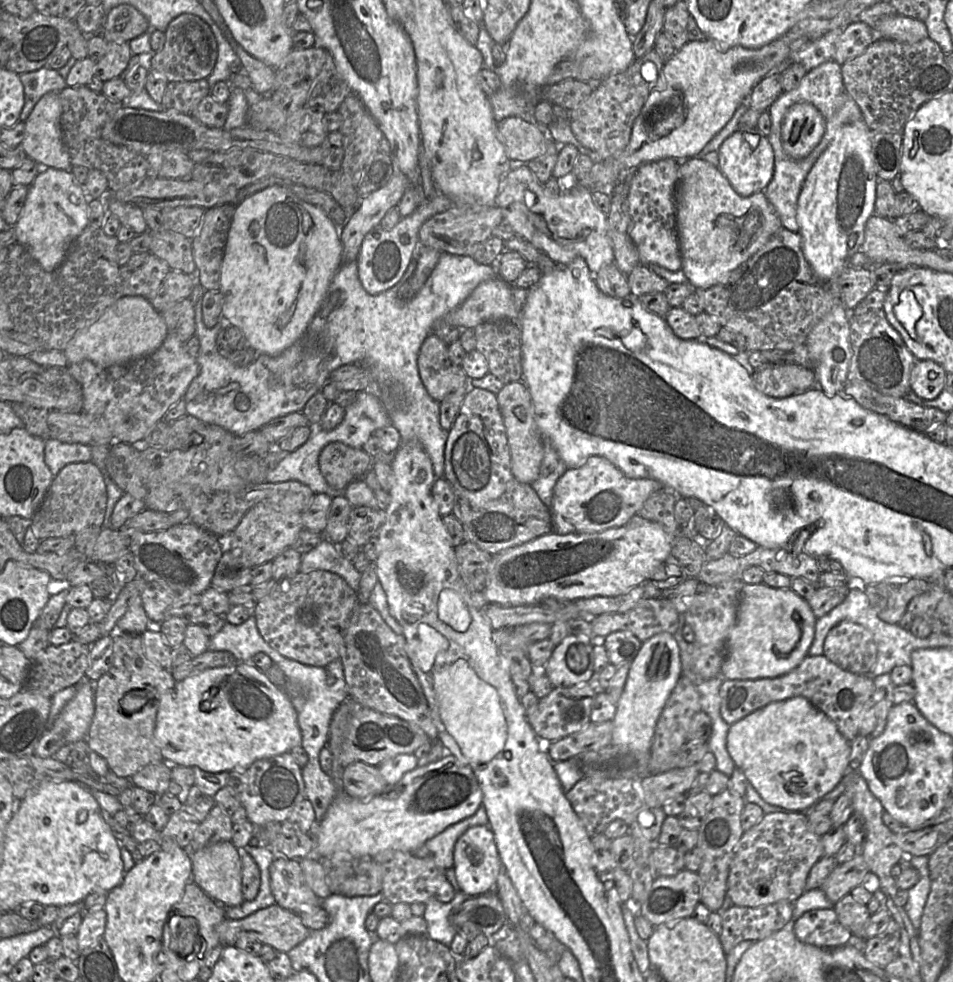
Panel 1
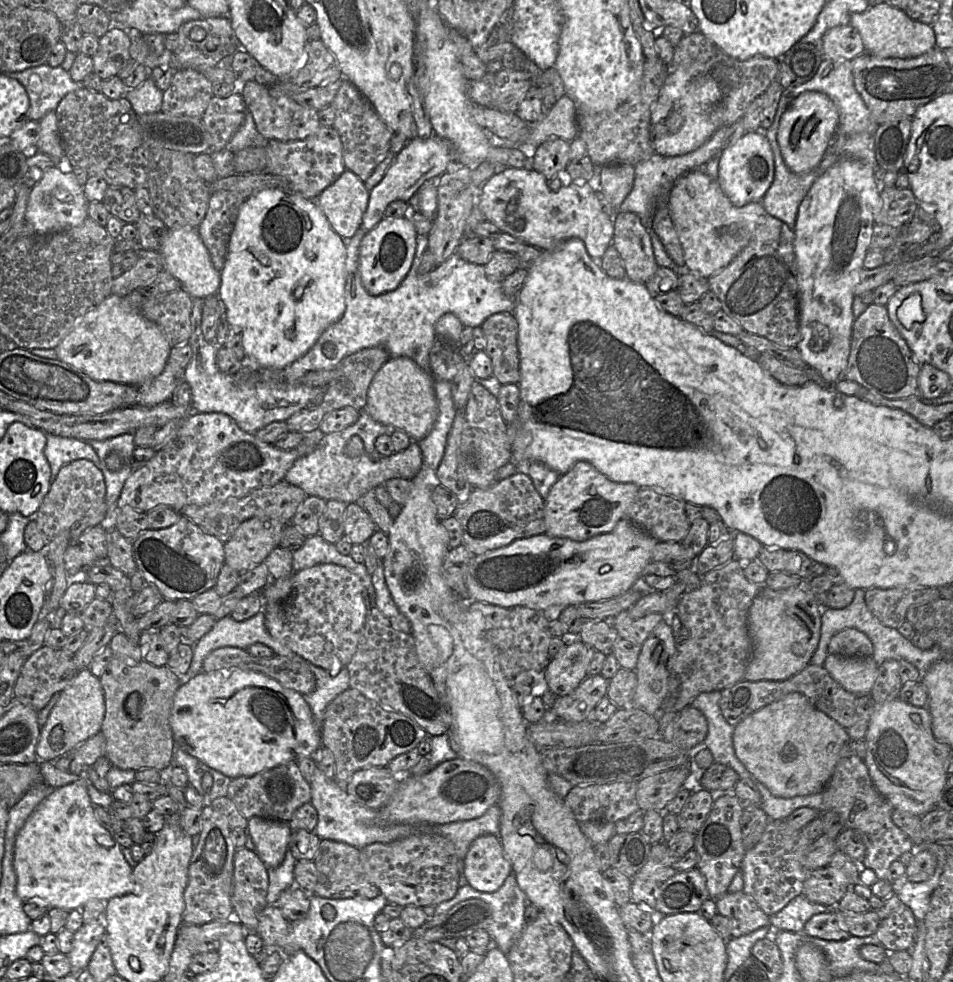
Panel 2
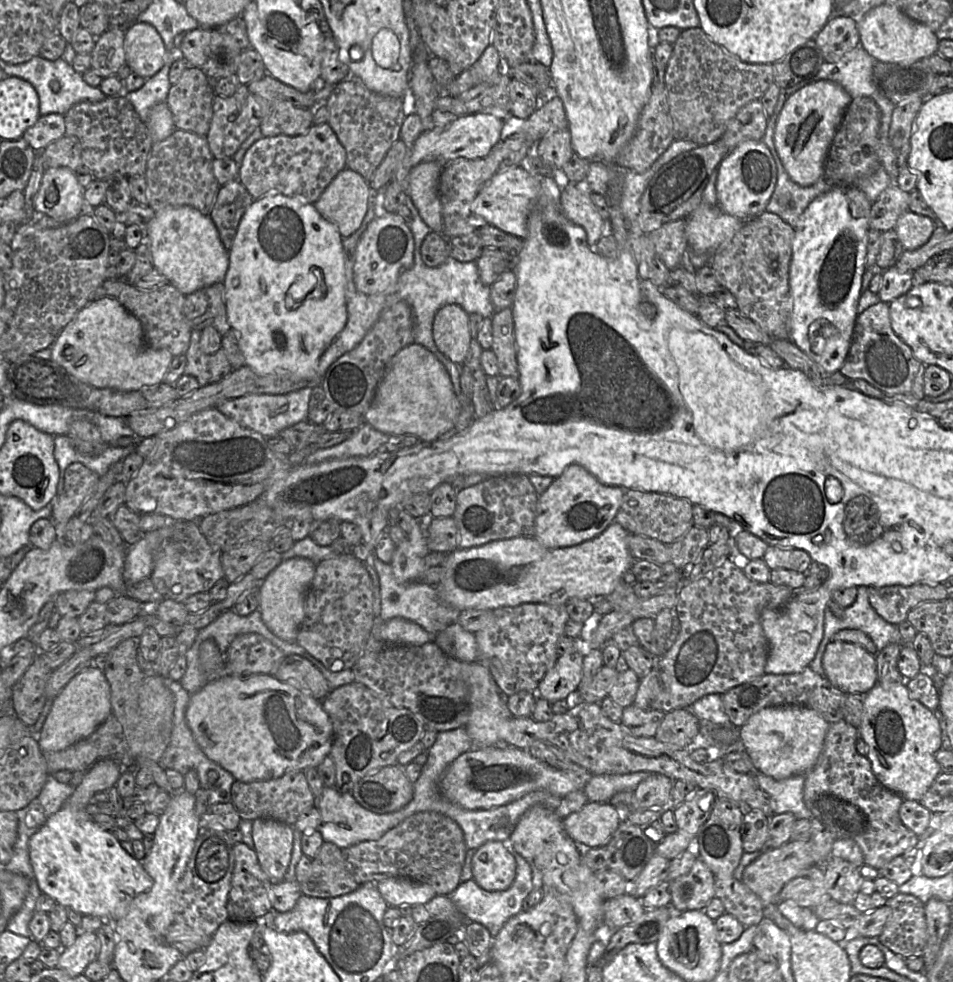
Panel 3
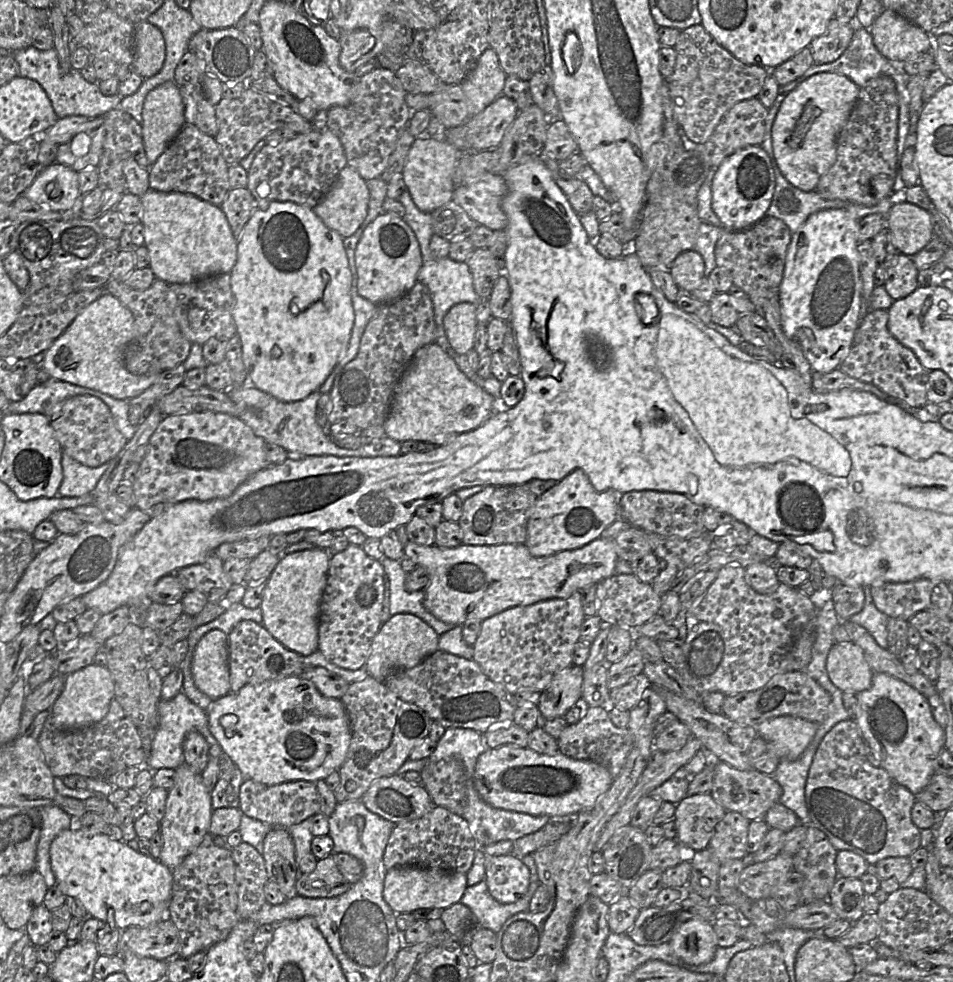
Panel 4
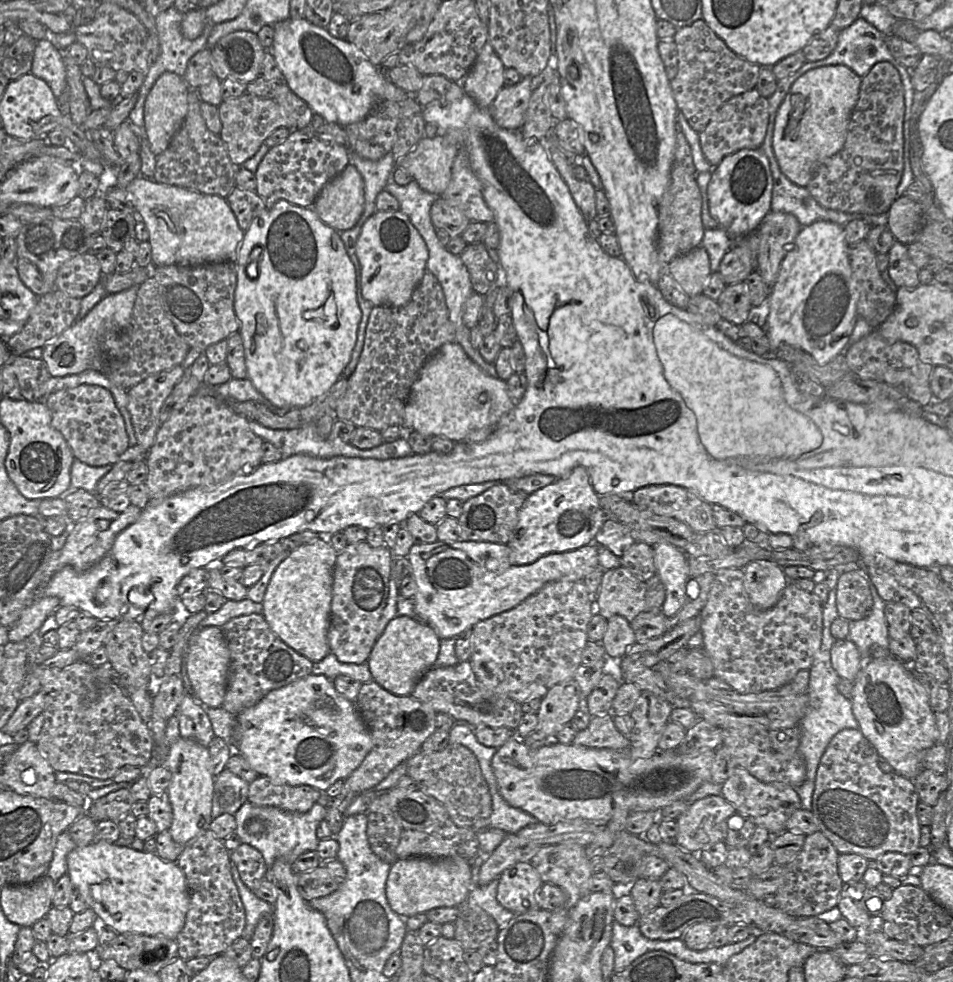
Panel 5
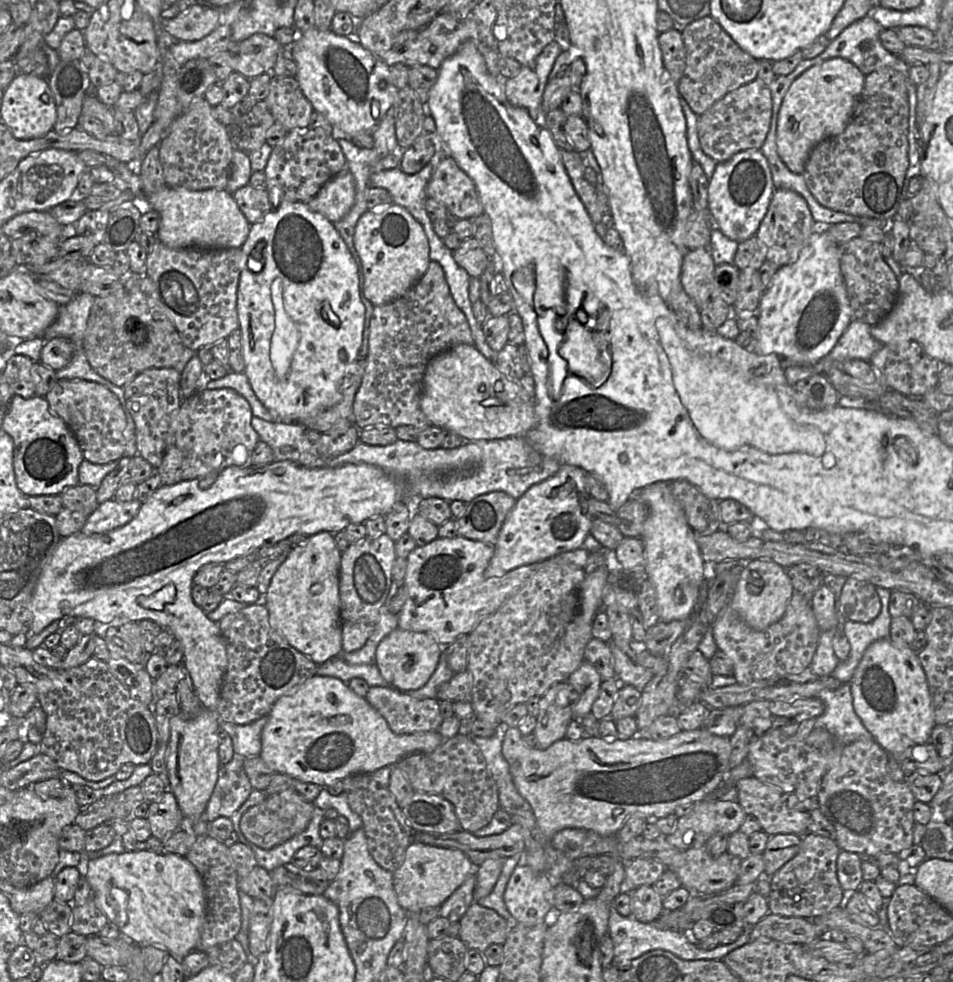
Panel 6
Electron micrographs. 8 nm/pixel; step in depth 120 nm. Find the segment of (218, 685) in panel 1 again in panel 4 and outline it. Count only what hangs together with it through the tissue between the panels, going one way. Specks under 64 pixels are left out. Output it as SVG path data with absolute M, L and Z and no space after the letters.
M287 677L258 684L247 684L237 693L230 692L219 699L213 700L206 710L206 714L211 734L217 740L223 753L237 766L244 778L266 785L274 785L296 780L306 780L313 783L318 780L324 780L331 772L338 771L339 767L344 762L351 739L349 722L342 702L339 699L327 698L321 695L311 681L301 677Z

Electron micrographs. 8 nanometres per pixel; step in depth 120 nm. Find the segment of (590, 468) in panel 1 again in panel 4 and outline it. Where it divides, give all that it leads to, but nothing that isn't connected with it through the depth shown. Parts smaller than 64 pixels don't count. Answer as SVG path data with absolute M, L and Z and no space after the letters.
M573 470L537 497L527 523L525 545L530 554L549 556L581 548L601 537L601 533L619 517L619 496L614 490L596 491L583 470Z

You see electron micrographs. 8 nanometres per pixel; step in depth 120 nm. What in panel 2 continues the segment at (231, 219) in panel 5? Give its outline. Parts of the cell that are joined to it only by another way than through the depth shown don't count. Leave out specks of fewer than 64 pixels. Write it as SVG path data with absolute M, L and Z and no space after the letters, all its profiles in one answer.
M182 227L169 229L163 238L160 255L164 270L172 274L192 299L205 299L218 293L221 274L211 262L209 252L198 234L197 228Z

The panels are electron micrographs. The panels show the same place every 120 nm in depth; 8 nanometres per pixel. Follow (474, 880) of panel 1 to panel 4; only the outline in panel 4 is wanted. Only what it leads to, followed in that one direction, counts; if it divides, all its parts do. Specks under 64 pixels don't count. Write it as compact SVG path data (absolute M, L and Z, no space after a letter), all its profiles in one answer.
M512 854L489 855L484 865L488 891L498 902L514 903L527 892L530 871L520 858Z

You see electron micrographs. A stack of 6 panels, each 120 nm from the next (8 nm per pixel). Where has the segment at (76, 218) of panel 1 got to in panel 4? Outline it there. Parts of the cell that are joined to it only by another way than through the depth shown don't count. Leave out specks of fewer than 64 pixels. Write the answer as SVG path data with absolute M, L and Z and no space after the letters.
M59 163L45 167L22 195L55 212L71 210L77 199L83 197L79 191L78 172Z

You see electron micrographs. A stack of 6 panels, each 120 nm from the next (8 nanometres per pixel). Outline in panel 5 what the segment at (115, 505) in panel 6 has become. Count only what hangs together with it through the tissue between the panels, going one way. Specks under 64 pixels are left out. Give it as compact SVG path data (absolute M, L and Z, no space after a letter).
M132 504L121 513L100 505L96 509L91 510L84 519L71 524L63 548L53 552L50 557L50 561L42 576L42 586L44 586L56 572L66 566L71 566L78 572L85 572L98 563L111 550L117 535L138 520L141 511L142 509Z

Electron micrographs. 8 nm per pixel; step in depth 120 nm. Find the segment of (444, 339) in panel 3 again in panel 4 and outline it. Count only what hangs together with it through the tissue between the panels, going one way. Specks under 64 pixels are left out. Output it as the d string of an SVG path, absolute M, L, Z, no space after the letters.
M462 302L452 306L444 316L443 327L453 350L466 355L474 345L477 329L476 304Z

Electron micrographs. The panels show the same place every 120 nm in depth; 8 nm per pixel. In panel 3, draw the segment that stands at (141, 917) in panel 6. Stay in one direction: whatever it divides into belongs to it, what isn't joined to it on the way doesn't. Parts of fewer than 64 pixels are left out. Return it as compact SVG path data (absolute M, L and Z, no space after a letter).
M112 759L93 764L61 809L31 836L28 845L30 862L43 894L82 915L95 915L106 921L124 917L131 900L153 885L142 863L130 856L110 832L94 824L86 813L94 794L114 787L123 770Z

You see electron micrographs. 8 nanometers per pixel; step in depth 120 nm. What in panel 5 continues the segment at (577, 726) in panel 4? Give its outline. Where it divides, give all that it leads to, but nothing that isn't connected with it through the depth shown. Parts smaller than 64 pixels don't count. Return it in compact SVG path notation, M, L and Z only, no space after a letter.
M604 714L592 716L588 727L578 731L573 744L619 750L629 747L629 739L616 728L613 715Z

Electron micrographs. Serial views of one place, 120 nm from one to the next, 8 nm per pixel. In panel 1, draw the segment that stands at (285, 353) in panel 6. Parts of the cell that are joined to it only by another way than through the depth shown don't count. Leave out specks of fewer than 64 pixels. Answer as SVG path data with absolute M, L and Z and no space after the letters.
M271 185L248 196L236 205L221 265L219 290L222 294L222 318L228 324L234 325L242 330L246 337L248 347L252 348L257 354L276 356L282 353L301 337L320 309L334 275L342 266L342 252L343 246L340 239L340 227L322 209L300 199L287 187Z

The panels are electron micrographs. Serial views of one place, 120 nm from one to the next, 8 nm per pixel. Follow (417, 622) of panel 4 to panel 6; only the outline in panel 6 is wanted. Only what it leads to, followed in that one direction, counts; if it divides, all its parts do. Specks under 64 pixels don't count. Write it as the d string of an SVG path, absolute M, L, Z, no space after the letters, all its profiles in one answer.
M397 628L379 643L375 665L390 686L406 692L423 687L435 671L442 653L442 646L428 633Z

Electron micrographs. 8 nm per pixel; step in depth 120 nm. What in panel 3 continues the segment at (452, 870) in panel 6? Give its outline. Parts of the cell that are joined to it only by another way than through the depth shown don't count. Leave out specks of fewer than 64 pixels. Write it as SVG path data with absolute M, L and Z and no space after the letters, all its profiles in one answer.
M391 877L377 883L377 888L391 907L425 905L437 894L432 886L406 878Z

